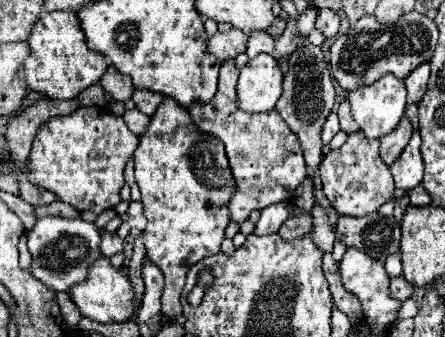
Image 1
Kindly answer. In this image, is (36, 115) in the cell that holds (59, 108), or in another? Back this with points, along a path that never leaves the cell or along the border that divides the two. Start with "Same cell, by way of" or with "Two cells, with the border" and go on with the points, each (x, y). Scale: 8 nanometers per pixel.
Same cell, by way of (47, 106)

